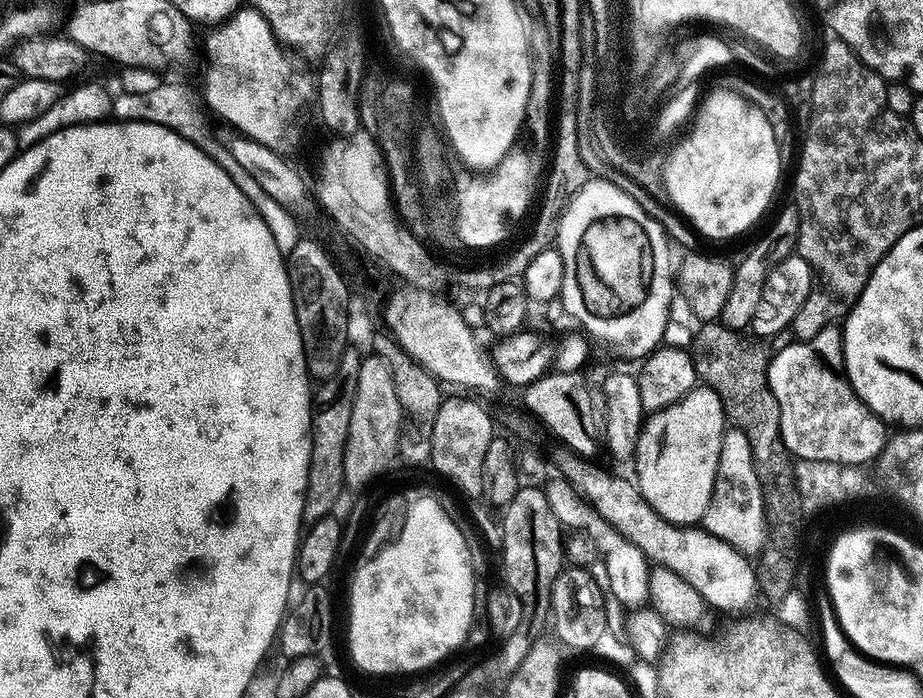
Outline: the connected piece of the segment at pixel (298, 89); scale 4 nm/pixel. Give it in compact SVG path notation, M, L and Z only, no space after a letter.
M251 6L241 7L212 30L206 44L210 66L204 78L203 103L213 113L216 111L226 123L233 124L241 137L256 140L274 152L290 154L288 152L294 151L300 144L296 123L299 122L300 115L308 104L308 84L296 73L295 66L288 61L289 53L270 30L266 18L262 18L259 10Z

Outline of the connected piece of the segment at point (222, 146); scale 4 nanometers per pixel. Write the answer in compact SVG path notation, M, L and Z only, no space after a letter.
M163 81L147 93L130 94L126 92L119 93L113 99L113 117L120 122L126 121L146 121L147 124L166 126L167 129L174 130L180 137L186 138L191 144L198 146L208 157L218 162L226 174L231 178L236 186L246 195L247 200L259 216L270 229L270 234L274 237L274 242L280 253L287 256L294 250L294 246L300 241L302 231L299 230L297 217L282 208L274 198L266 194L263 187L257 183L254 177L239 165L230 151L229 145L217 138L214 134L208 120L209 113L196 99L186 90L185 86L176 82Z

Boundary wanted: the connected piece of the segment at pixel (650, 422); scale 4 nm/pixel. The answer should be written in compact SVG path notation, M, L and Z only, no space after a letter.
M695 386L676 404L653 411L643 421L634 457L634 483L659 516L685 526L703 521L714 490L725 427L718 394L703 386Z

